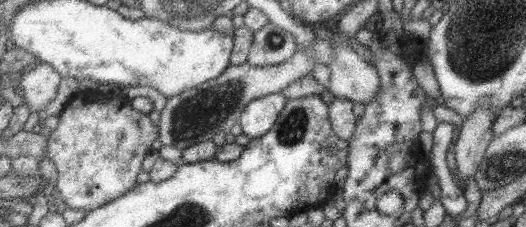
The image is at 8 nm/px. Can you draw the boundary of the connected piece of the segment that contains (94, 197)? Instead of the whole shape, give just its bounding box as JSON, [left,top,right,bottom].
[46,91,160,211]

